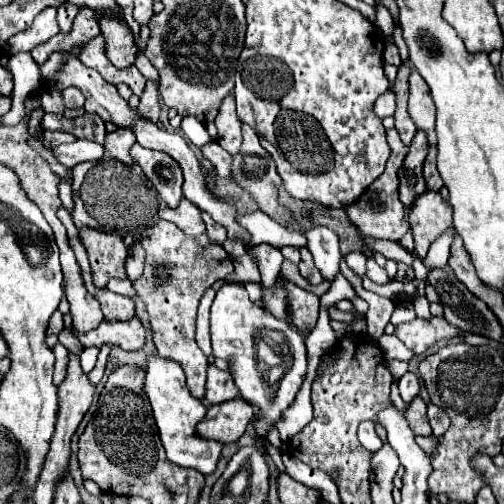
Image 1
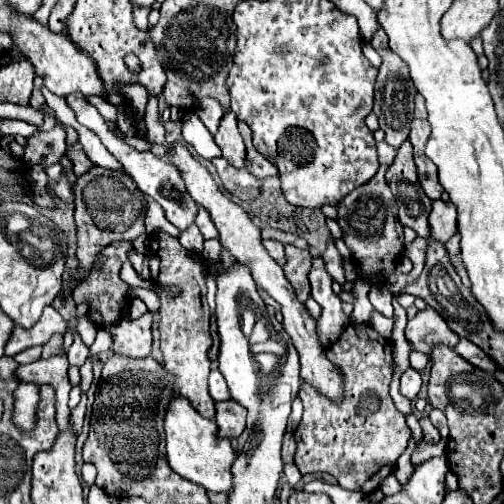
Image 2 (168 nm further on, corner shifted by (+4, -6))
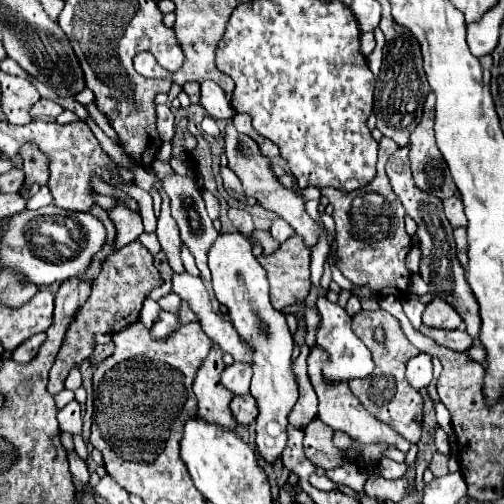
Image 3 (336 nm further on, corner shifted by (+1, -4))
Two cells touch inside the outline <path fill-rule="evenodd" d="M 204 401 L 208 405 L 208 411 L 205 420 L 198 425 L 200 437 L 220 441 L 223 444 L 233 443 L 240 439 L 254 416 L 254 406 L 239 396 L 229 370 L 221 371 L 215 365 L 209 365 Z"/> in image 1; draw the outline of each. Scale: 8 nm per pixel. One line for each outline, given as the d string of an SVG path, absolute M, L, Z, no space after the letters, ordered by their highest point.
M209 365L204 398L207 405L230 401L238 396L238 389L234 385L231 372L229 370L221 371L215 365Z
M238 396L230 401L208 405L205 420L198 425L200 437L223 444L236 442L254 416L254 406Z

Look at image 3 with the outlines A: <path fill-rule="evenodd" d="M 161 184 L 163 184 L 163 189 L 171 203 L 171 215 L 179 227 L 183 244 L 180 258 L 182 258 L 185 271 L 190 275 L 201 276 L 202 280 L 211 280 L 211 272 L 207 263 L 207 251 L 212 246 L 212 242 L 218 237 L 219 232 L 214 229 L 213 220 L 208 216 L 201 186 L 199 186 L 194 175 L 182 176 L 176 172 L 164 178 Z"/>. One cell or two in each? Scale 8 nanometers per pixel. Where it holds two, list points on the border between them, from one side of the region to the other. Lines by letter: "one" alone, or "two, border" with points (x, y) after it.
A: two, border (183, 246), (193, 256), (195, 266), (200, 275)

